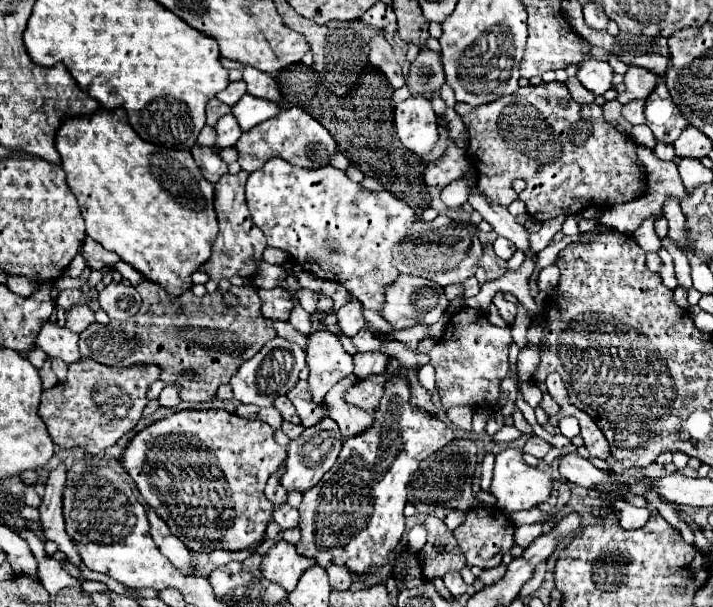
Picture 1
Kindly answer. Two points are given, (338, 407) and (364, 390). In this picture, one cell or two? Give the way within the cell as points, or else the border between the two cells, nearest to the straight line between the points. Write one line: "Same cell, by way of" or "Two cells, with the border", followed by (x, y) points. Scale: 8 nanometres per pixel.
Two cells, with the border (358, 382), (347, 391), (345, 399), (349, 403), (364, 409), (367, 413), (373, 414)

